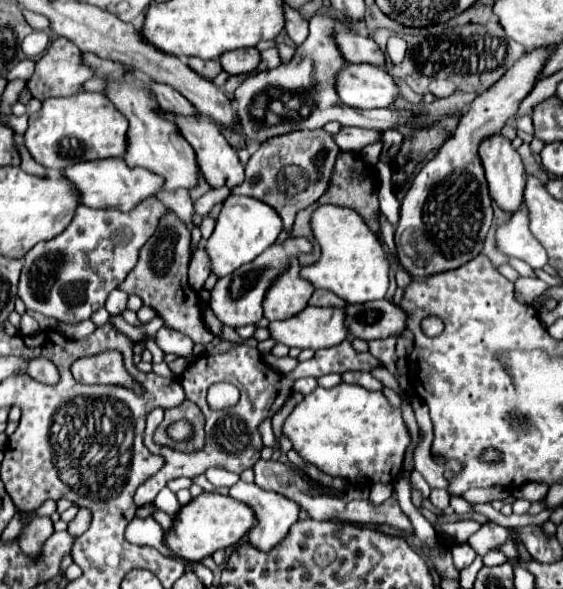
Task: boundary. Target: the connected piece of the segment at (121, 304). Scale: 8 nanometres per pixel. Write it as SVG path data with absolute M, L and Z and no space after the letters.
M115 289L109 293L107 297L107 303L105 303L105 309L111 313L111 315L119 315L125 311L125 303L127 303L127 293Z

